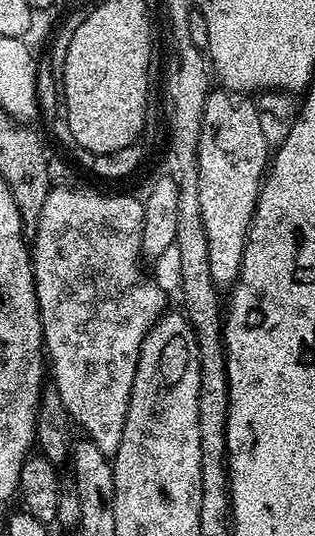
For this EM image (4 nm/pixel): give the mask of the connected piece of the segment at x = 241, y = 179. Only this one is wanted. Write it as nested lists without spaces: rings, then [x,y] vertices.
[[[216,88],[209,93],[202,116],[201,142],[198,144],[198,202],[209,245],[210,276],[217,287],[231,287],[240,276],[248,229],[256,211],[256,201],[270,166],[270,147],[258,124],[255,101],[247,93]]]

